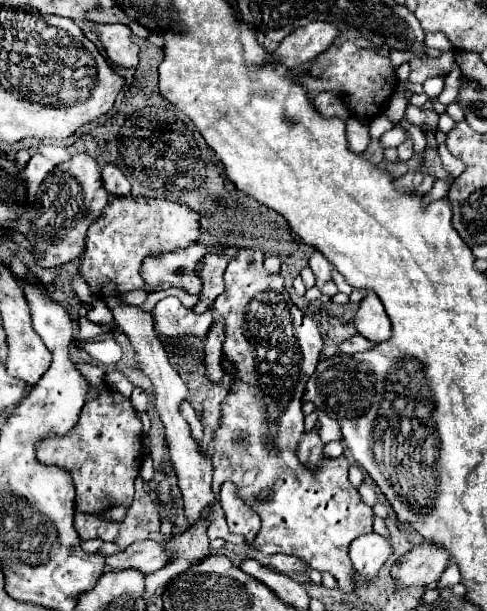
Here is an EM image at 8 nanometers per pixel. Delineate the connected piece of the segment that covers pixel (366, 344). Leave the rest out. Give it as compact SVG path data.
M353 335L351 339L347 339L345 343L341 343L341 353L347 353L347 355L353 355L353 353L359 353L359 351L367 351L371 349L373 343L369 339L363 339L363 335Z

